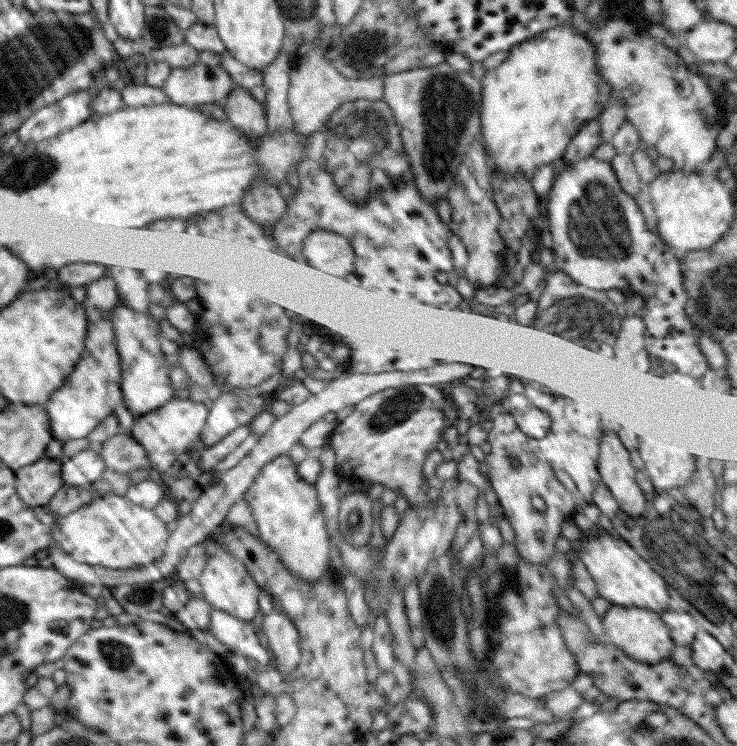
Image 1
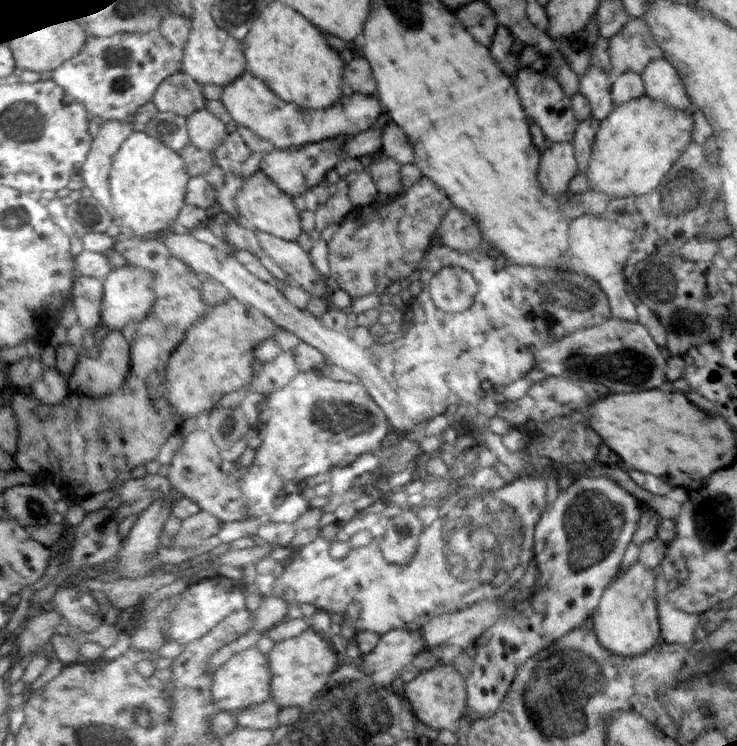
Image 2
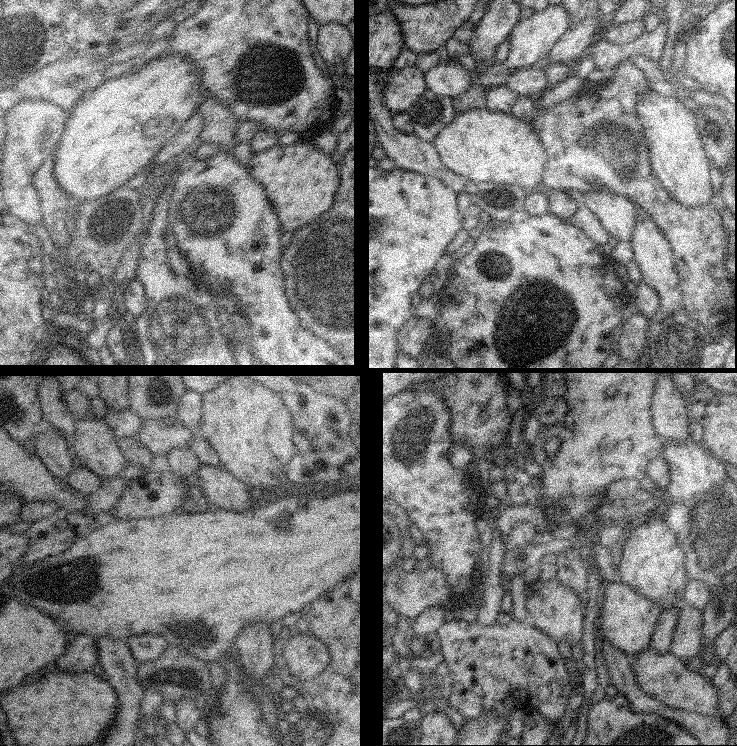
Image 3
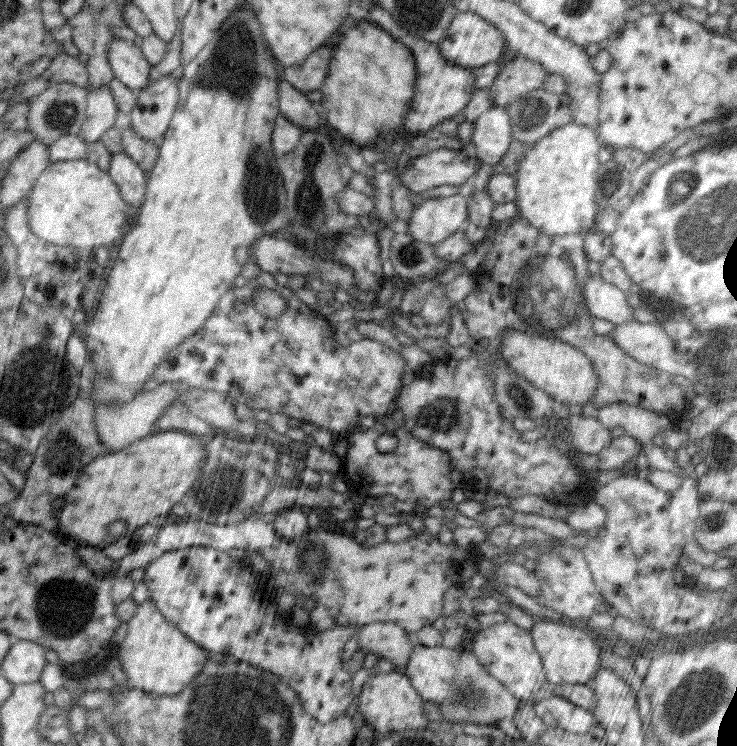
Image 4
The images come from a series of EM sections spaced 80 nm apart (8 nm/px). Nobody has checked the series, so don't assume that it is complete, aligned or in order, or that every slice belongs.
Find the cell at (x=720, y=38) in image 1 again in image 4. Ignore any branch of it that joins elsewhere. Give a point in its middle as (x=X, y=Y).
(x=25, y=660)

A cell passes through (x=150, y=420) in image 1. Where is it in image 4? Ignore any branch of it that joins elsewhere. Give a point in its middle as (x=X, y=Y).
(x=434, y=220)

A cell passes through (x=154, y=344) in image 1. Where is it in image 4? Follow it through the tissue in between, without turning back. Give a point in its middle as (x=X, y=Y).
(x=451, y=166)

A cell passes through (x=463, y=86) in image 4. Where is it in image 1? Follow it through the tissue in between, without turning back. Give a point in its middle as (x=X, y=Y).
(x=95, y=389)

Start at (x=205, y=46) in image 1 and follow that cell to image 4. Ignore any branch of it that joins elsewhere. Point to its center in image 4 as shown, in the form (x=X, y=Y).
(x=101, y=111)

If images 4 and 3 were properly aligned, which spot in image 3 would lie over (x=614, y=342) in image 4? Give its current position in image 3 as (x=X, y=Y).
(x=657, y=236)

